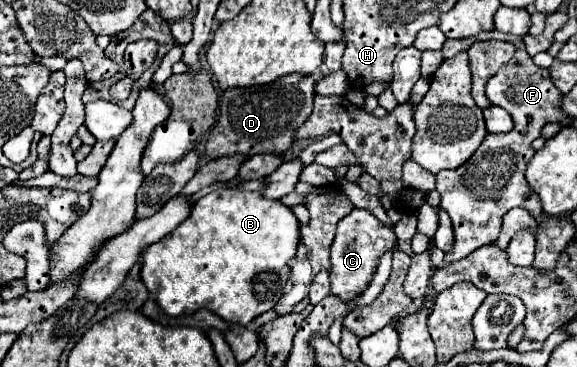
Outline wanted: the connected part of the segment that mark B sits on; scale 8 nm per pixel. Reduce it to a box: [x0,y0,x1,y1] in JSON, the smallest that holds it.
[140,189,300,325]

